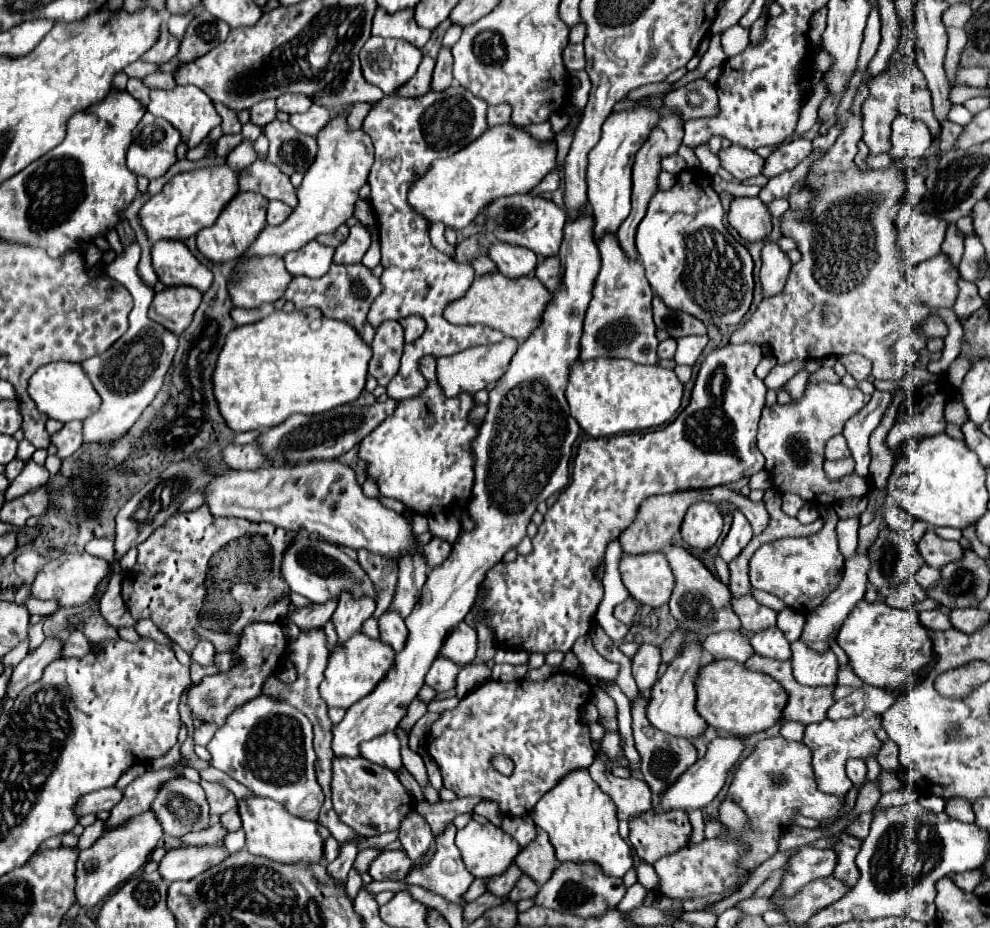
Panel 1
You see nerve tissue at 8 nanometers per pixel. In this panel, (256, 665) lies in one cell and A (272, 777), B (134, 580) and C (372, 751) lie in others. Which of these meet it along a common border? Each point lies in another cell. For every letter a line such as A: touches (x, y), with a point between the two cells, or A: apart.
A: touches (238, 706)
B: touches (251, 624)
C: apart

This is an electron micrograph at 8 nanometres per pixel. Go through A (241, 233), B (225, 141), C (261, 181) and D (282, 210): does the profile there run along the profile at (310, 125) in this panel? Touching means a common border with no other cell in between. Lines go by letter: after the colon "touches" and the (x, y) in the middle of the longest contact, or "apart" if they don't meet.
A: apart
B: apart
C: apart
D: apart

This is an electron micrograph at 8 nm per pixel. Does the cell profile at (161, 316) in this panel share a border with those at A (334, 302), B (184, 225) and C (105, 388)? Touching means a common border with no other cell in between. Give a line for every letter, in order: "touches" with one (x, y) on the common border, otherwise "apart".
A: apart
B: apart
C: touches (165, 328)

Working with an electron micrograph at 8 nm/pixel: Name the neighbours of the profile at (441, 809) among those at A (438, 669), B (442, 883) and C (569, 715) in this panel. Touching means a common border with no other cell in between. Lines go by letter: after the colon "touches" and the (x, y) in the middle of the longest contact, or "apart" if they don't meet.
A: apart
B: touches (445, 830)
C: touches (471, 796)

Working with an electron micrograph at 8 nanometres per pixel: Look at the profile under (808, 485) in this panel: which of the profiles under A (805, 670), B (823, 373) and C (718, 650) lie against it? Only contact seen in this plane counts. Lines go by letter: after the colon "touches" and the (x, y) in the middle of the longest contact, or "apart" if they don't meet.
A: apart
B: touches (824, 381)
C: apart

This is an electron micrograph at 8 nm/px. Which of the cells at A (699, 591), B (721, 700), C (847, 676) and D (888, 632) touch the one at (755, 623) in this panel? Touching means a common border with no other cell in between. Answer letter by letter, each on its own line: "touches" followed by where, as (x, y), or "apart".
A: touches (736, 614)
B: apart
C: apart
D: apart

